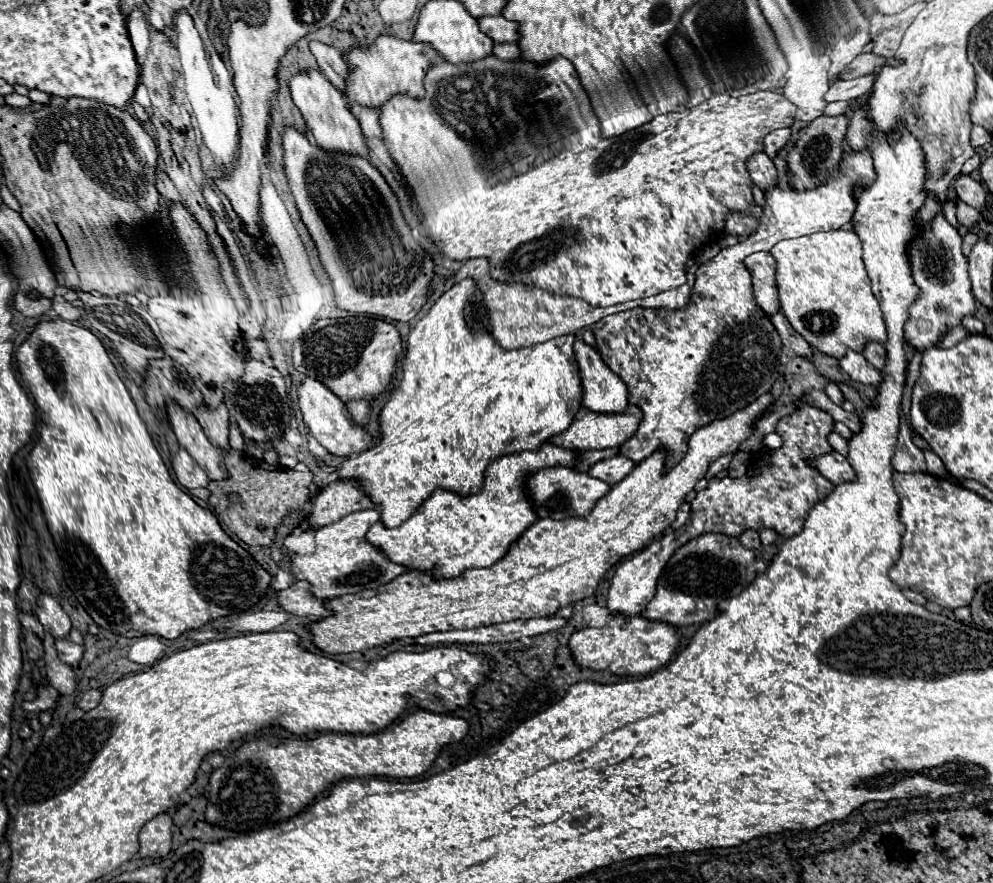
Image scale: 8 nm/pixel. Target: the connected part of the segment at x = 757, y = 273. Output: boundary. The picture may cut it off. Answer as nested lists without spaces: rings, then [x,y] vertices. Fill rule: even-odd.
[[[758,251],[752,253],[744,259],[744,265],[750,271],[752,277],[752,287],[754,287],[754,299],[756,303],[768,313],[776,313],[780,309],[778,301],[778,289],[776,289],[776,261],[772,259],[770,253]]]

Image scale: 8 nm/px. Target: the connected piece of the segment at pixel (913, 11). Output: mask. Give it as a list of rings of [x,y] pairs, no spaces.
[[[910,7],[896,15],[884,15],[874,11],[870,15],[870,37],[872,37],[872,53],[884,57],[884,65],[898,67],[902,65],[900,59],[896,59],[896,49],[900,47],[904,31],[912,25],[912,21],[918,15],[918,7]]]

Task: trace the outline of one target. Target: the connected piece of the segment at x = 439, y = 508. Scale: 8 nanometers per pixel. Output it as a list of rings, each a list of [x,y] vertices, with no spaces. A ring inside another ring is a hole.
[[[544,443],[538,451],[504,455],[488,465],[480,493],[458,497],[452,491],[436,489],[400,527],[384,529],[382,523],[374,523],[366,533],[366,541],[392,563],[402,565],[406,571],[428,573],[434,581],[458,577],[472,567],[490,567],[500,561],[510,545],[536,521],[532,503],[524,493],[528,475],[544,467],[574,465],[574,453],[572,449]]]

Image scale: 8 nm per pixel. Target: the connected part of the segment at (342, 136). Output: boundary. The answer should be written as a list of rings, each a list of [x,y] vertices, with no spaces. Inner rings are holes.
[[[306,69],[290,79],[290,91],[292,91],[292,101],[300,109],[308,131],[316,139],[316,143],[328,151],[340,151],[340,153],[352,153],[360,157],[368,157],[368,149],[364,143],[364,137],[360,133],[360,125],[356,117],[350,113],[346,107],[346,97],[332,85],[328,79],[316,71],[316,69]]]

